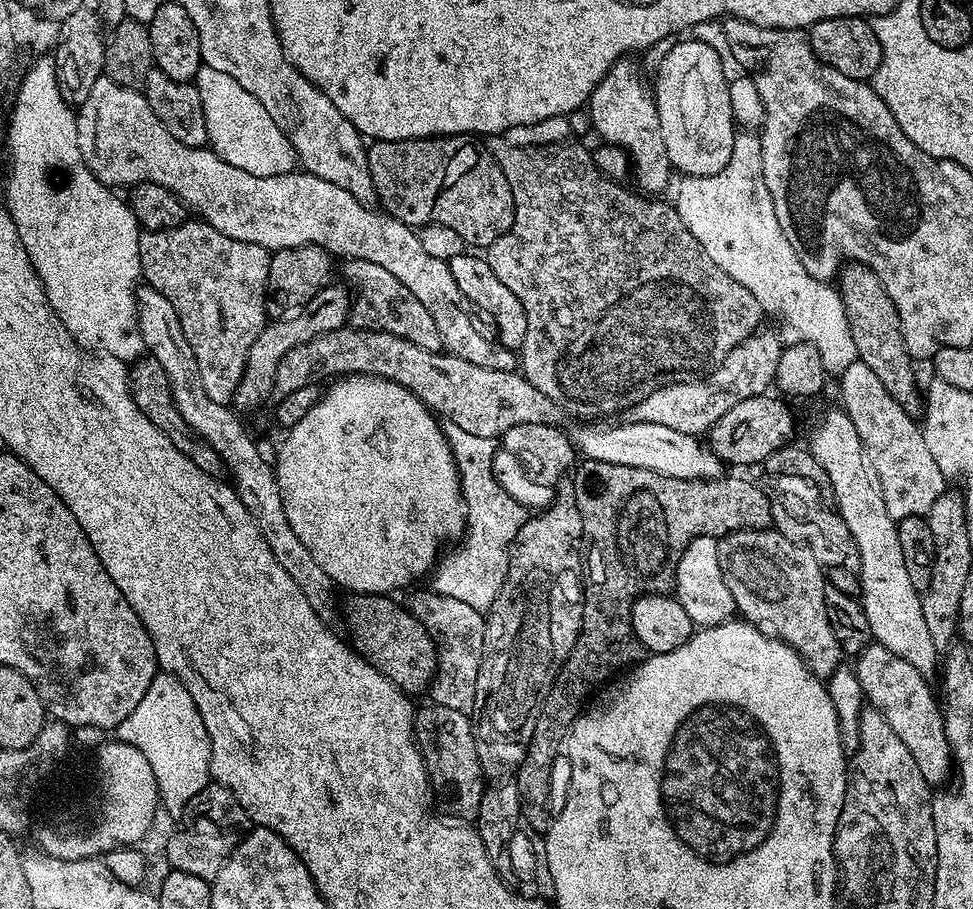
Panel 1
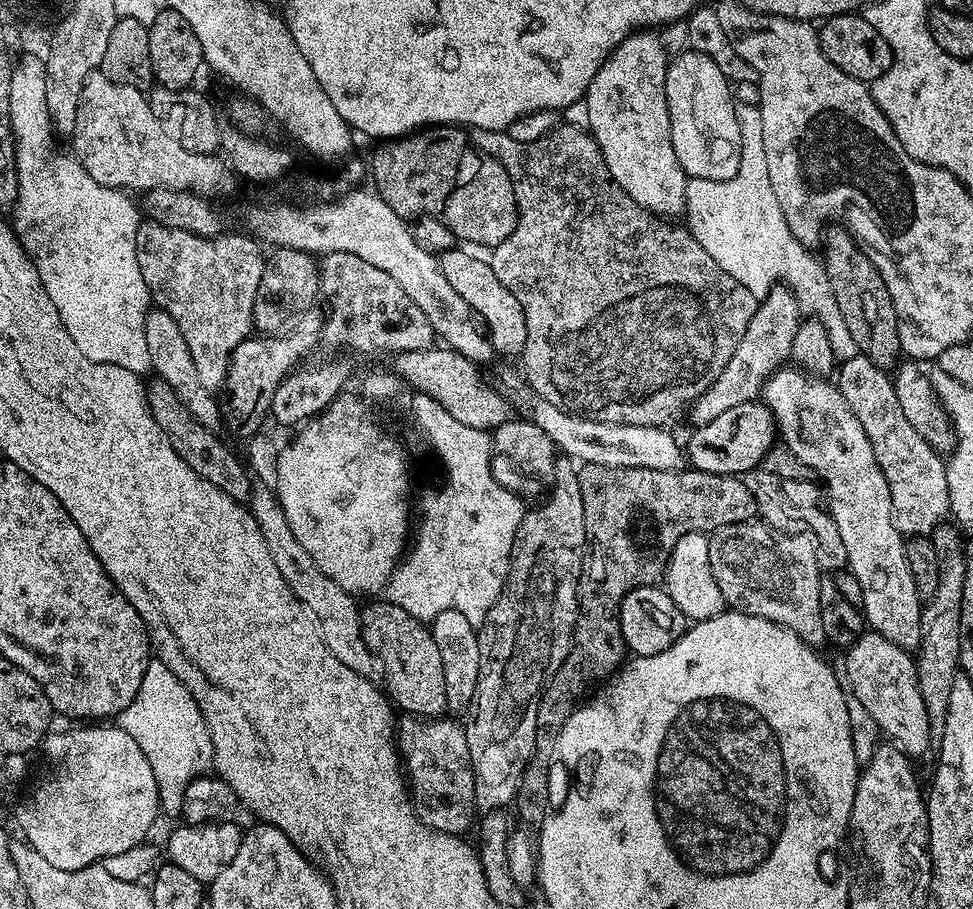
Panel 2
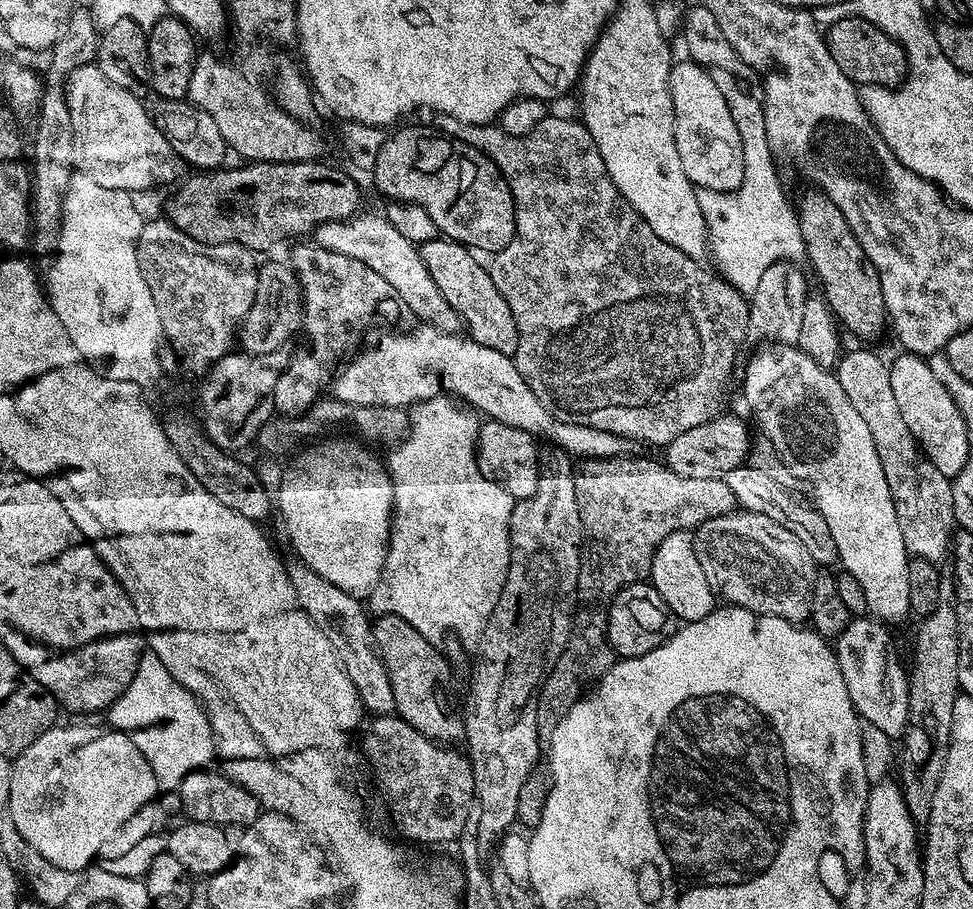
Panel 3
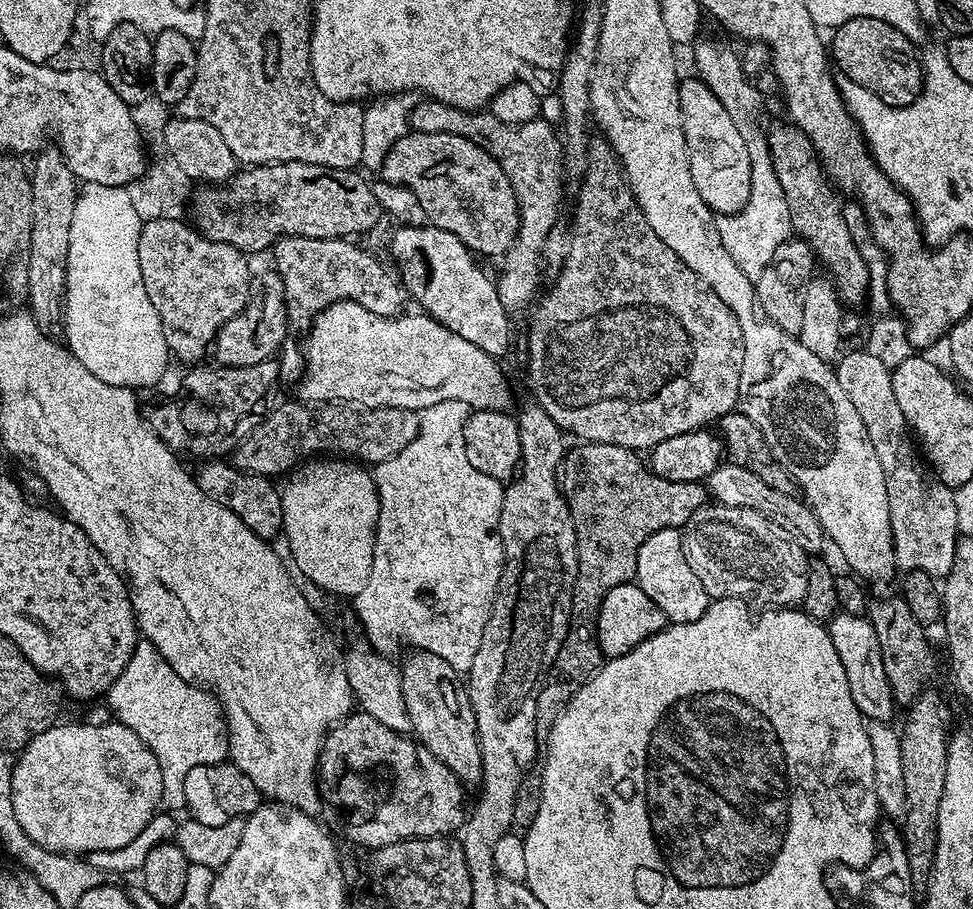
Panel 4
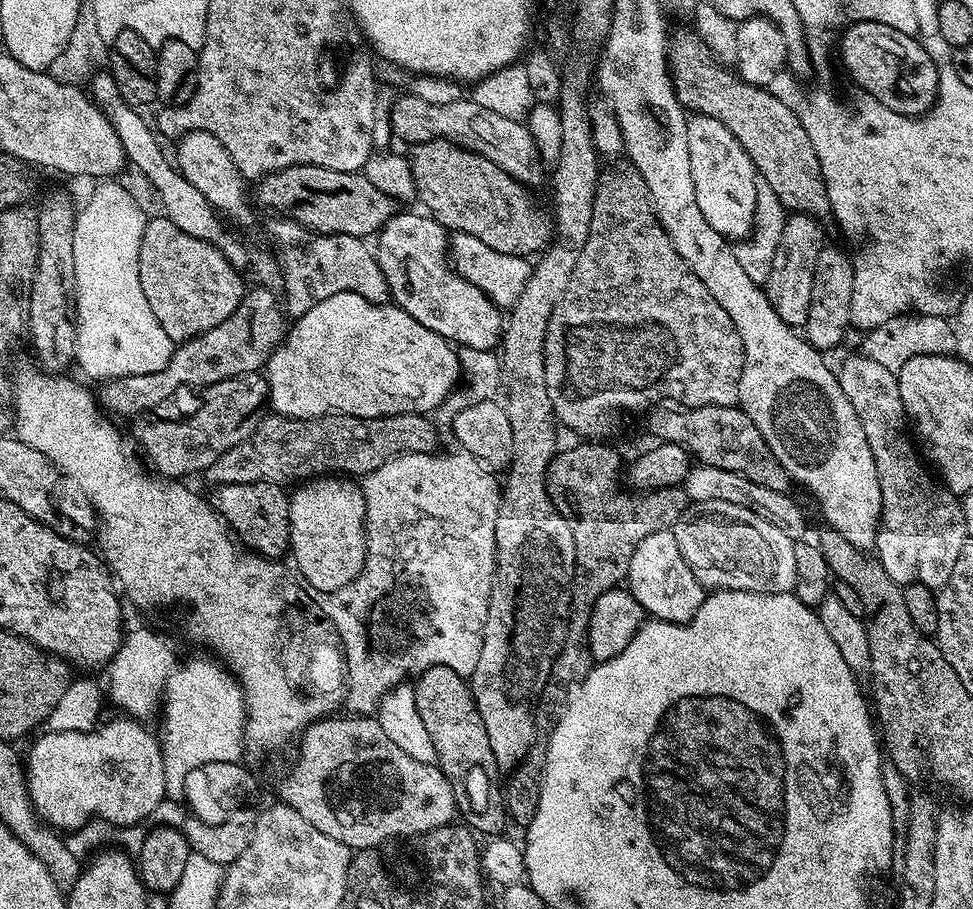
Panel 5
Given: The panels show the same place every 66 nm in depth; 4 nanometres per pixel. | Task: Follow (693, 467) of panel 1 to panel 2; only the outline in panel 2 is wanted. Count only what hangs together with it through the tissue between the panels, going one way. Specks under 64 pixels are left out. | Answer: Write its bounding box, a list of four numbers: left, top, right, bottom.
[499,371,686,472]

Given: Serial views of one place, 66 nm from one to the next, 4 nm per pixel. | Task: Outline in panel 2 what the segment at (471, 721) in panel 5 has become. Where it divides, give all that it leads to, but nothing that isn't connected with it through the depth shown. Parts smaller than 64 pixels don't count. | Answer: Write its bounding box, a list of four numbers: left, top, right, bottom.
[360,598,448,718]

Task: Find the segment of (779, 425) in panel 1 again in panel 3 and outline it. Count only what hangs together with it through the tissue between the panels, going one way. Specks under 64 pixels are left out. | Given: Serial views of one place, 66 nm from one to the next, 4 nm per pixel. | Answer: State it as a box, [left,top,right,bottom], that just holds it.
[663,416,750,479]

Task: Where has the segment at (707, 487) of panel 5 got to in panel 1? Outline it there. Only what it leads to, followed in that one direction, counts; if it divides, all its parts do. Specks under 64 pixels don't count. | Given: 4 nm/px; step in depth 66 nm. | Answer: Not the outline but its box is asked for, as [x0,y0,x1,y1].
[766,476,860,569]

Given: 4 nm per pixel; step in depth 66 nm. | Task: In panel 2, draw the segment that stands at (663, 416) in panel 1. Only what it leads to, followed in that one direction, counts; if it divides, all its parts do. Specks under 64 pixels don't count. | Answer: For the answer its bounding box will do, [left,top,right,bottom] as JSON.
[690,285,801,426]

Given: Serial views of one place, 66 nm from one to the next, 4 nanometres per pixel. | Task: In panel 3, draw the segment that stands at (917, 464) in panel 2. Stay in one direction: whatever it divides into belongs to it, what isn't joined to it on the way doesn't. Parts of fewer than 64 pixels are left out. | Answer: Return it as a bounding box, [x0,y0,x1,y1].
[834,346,954,562]

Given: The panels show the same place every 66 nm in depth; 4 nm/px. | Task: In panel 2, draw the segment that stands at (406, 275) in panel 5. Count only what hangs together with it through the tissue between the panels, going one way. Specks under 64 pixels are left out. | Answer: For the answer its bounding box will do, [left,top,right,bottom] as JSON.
[438,247,526,357]

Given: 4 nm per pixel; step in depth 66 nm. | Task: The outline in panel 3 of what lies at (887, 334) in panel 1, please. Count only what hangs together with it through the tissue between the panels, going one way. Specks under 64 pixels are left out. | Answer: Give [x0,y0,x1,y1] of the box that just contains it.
[798,190,889,342]

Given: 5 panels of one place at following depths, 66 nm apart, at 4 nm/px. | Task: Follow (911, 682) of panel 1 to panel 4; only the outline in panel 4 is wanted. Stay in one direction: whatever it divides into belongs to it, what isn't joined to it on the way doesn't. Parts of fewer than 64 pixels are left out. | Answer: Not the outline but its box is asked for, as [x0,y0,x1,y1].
[826,611,894,721]

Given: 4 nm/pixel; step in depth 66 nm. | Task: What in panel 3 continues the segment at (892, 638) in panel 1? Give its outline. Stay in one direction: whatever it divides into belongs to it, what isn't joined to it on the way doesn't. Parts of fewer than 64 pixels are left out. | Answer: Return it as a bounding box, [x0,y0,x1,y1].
[744,342,912,622]

